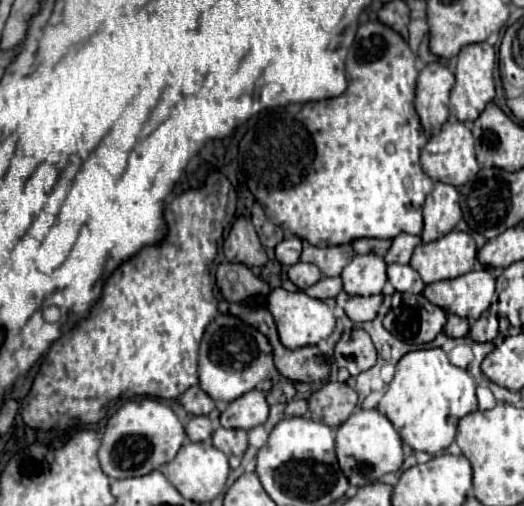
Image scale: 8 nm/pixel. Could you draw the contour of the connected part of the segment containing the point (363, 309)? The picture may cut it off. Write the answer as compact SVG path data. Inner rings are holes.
M341 291L337 297L335 297L337 305L341 305L347 313L347 317L355 323L365 323L365 321L371 321L375 319L379 307L381 307L381 301L383 297L381 295L371 295L371 297L351 297L347 295L345 291Z

